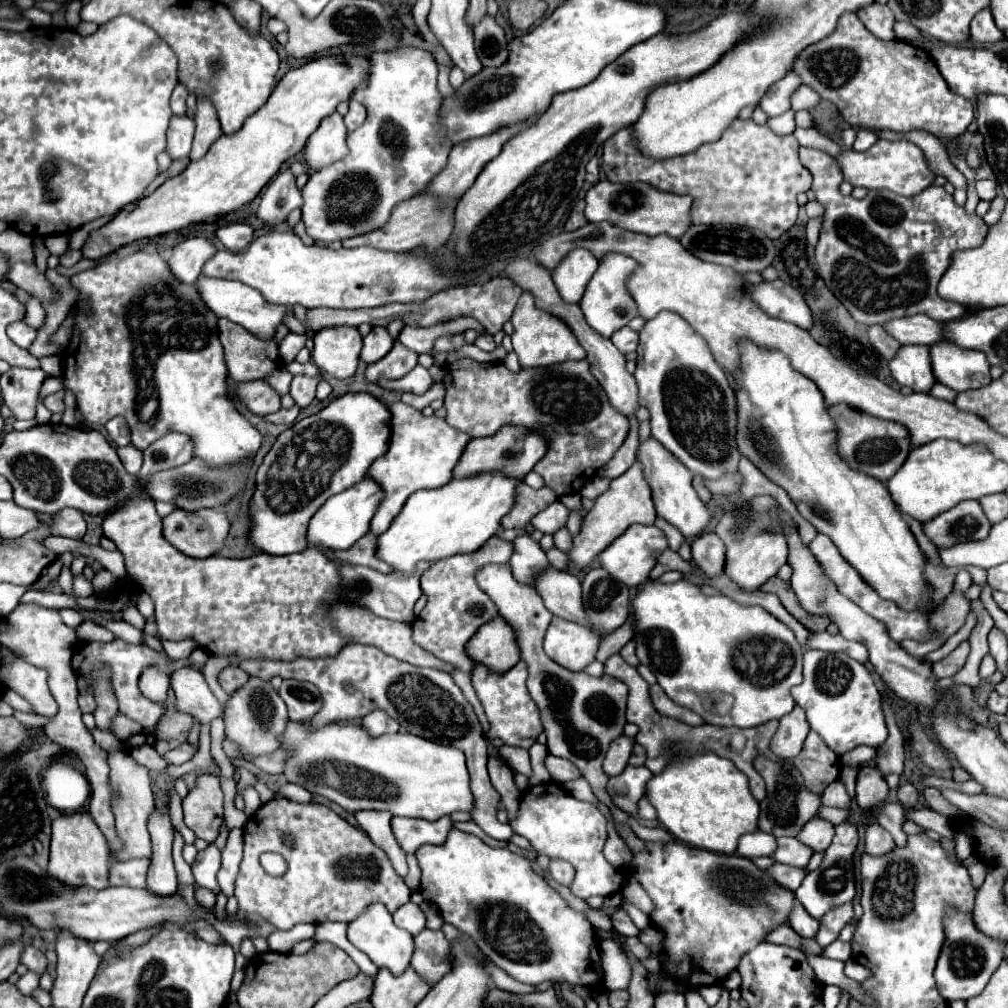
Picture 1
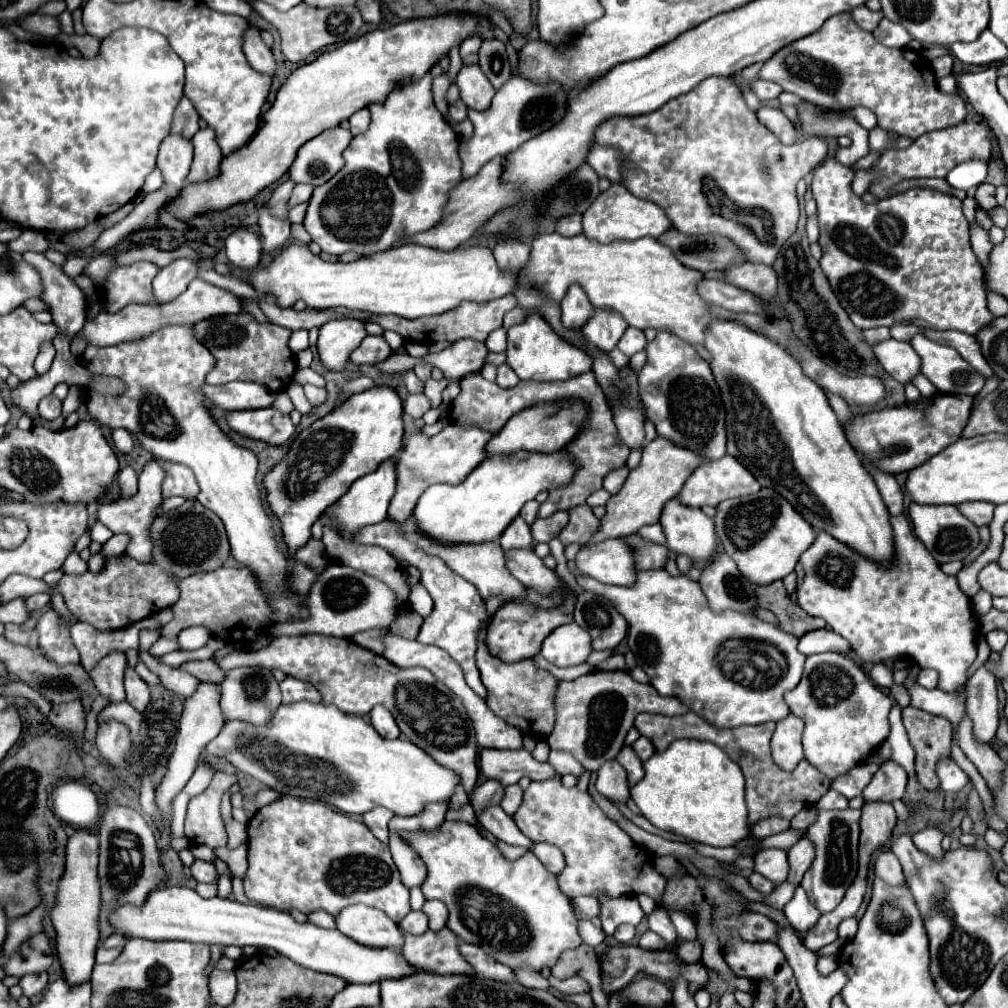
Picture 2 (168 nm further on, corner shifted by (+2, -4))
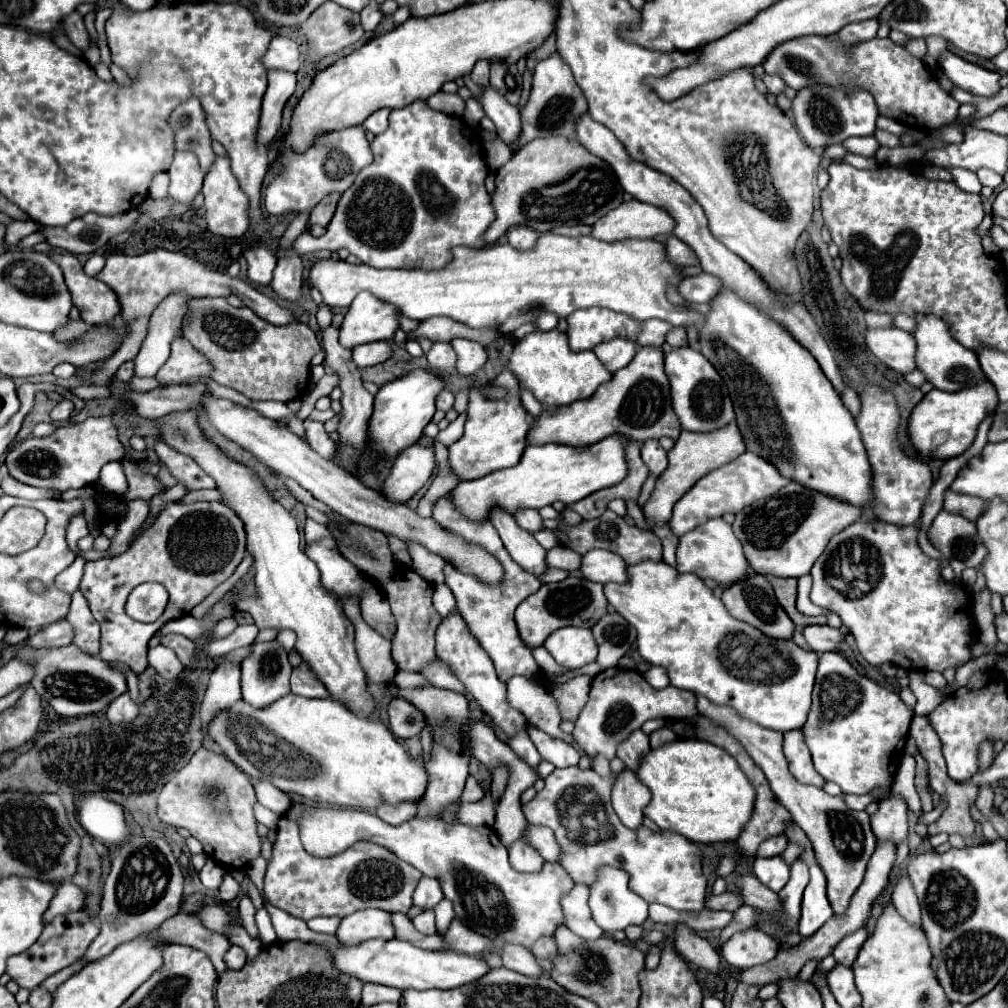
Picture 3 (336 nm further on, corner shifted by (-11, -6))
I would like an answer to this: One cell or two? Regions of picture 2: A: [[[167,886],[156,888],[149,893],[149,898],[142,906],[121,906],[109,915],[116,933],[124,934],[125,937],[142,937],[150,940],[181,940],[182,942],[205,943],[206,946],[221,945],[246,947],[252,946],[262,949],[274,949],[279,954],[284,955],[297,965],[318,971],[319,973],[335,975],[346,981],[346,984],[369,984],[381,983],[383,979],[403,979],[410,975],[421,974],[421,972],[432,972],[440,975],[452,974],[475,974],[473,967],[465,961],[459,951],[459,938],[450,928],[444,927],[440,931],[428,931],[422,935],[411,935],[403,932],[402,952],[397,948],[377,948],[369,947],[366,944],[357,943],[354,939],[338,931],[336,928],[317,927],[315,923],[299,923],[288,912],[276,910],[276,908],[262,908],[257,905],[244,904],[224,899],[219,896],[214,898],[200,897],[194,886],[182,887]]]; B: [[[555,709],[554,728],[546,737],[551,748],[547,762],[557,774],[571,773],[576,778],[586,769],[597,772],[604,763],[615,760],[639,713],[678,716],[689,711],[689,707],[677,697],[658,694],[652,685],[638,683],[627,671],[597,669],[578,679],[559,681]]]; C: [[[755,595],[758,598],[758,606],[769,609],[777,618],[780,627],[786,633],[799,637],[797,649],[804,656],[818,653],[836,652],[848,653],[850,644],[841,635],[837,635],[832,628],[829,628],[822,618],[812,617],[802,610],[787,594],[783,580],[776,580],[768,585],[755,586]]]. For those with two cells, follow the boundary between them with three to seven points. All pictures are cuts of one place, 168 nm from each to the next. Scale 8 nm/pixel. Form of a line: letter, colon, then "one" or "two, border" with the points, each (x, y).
A: two, border (401, 952), (410, 963), (422, 970)
B: two, border (551, 749), (567, 750), (583, 770)
C: two, border (827, 627), (808, 630), (799, 637)

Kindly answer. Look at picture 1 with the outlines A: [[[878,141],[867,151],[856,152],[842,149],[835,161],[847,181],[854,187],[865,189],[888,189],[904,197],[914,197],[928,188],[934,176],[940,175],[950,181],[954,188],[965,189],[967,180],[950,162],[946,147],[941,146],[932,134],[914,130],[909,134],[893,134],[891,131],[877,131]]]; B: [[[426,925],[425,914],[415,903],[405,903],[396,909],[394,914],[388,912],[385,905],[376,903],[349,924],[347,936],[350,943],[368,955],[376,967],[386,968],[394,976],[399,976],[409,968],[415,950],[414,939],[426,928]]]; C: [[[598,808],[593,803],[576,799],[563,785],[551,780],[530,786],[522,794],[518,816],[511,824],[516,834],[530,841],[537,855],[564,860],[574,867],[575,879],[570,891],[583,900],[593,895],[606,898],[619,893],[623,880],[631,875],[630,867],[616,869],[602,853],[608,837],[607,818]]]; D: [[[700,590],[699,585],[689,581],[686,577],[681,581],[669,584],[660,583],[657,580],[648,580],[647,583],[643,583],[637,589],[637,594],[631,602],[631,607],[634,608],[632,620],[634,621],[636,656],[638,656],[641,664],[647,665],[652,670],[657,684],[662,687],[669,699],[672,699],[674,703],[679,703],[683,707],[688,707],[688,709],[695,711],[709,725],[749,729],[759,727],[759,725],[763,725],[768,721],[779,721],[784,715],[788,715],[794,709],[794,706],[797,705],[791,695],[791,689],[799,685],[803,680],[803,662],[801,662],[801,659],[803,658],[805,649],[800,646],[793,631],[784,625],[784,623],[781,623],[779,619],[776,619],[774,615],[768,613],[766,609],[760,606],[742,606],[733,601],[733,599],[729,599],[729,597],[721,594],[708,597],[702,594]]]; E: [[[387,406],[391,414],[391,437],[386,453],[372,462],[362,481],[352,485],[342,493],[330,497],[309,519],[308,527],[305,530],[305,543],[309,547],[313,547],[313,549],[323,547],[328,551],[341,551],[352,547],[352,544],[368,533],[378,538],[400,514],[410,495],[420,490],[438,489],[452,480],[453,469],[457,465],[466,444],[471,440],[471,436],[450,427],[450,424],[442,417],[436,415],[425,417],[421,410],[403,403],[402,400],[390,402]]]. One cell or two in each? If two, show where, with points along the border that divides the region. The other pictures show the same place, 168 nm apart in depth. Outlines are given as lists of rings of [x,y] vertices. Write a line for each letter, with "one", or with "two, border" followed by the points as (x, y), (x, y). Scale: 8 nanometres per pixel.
A: two, border (878, 137), (892, 140), (910, 140), (923, 153), (927, 167), (935, 175)
B: two, border (392, 914), (392, 920), (414, 937)
C: one
D: one
E: two, border (365, 478), (371, 478), (379, 486), (382, 493), (376, 510), (369, 521), (369, 532)

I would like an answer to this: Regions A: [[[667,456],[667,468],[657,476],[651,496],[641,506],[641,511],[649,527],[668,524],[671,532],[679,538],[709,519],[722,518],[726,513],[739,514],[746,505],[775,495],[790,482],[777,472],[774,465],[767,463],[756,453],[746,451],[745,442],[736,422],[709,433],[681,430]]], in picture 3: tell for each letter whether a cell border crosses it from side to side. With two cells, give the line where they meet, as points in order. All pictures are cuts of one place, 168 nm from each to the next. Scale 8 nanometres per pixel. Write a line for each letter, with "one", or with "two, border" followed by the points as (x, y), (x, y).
A: two, border (746, 452), (742, 452), (734, 459), (707, 472), (673, 506), (667, 521), (668, 523)

